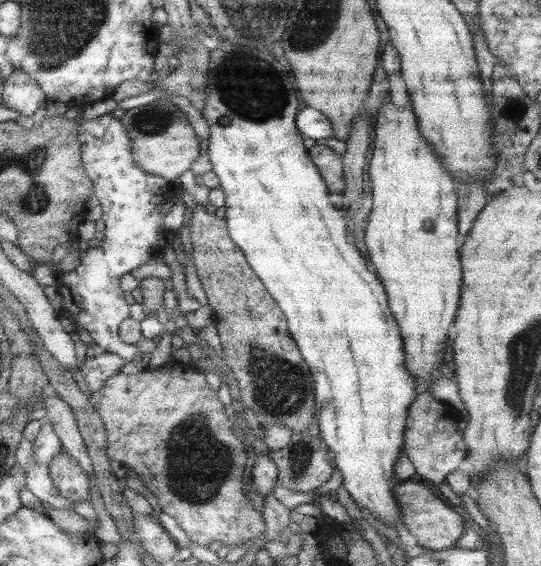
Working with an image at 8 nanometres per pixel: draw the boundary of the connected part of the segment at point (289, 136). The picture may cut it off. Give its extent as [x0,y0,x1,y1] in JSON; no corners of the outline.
[203,40,418,531]

